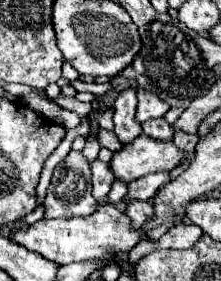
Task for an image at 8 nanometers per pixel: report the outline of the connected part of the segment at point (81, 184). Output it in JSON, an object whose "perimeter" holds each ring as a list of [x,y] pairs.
{"perimeter":[[[70,151],[64,161],[58,163],[44,207],[46,219],[92,215],[98,209],[98,203],[92,197],[90,161],[82,153]]]}

